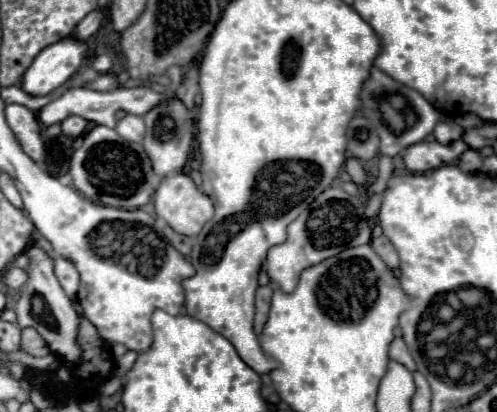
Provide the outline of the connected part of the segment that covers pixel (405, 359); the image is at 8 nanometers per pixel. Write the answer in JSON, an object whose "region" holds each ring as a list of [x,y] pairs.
{"region":[[[394,338],[394,340],[392,340],[388,354],[390,354],[392,360],[400,362],[400,364],[406,366],[408,370],[412,370],[412,372],[416,370],[416,364],[414,364],[414,360],[412,360],[412,356],[410,356],[410,352],[408,352],[408,348],[406,348],[406,344],[404,344],[402,338]]]}

